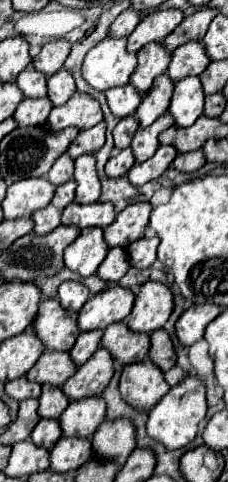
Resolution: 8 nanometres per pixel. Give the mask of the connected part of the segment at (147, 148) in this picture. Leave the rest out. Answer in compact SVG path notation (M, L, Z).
M165 113L153 125L149 125L145 129L137 129L137 133L133 137L133 143L131 143L131 149L133 149L133 155L135 155L135 163L143 163L143 161L147 161L149 157L155 155L155 151L159 147L159 141L157 141L159 133L163 133L171 125L173 125L171 117L169 117L169 113Z

